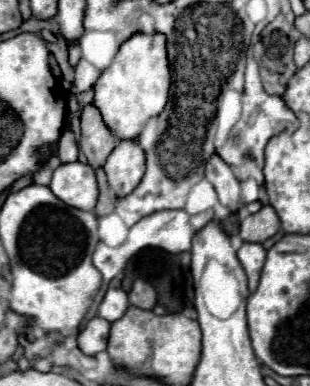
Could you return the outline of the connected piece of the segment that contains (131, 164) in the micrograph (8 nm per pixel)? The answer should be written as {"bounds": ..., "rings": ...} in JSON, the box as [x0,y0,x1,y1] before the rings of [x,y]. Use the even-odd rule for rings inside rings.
{"bounds":[104,140,144,198],"rings":[[[138,140],[118,142],[104,164],[104,172],[108,176],[110,190],[118,198],[132,194],[144,176],[144,152]]]}

